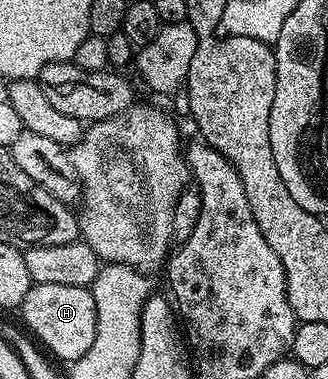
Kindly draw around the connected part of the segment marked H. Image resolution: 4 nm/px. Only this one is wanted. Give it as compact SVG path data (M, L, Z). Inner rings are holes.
M63 283L30 284L21 304L19 316L25 320L24 328L58 362L72 363L83 355L87 355L87 350L95 339L95 323L97 322L95 299L86 287L63 287Z

